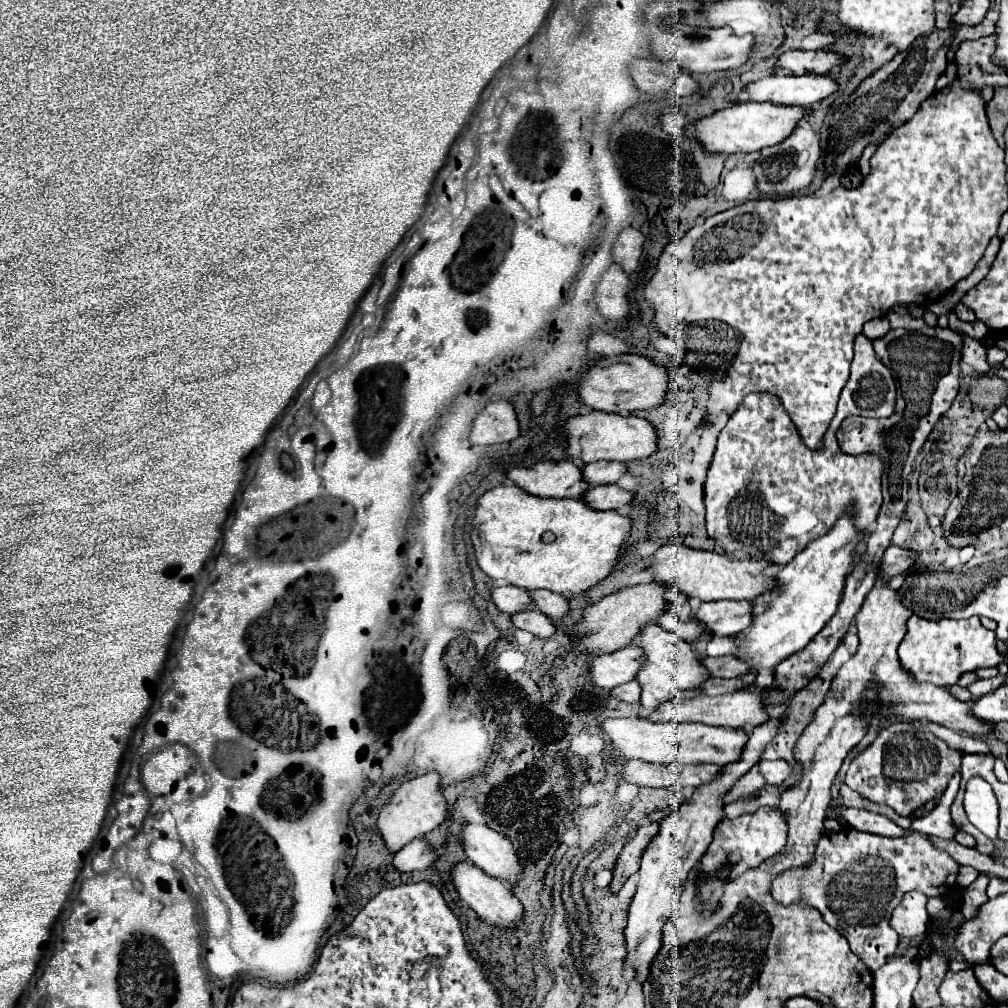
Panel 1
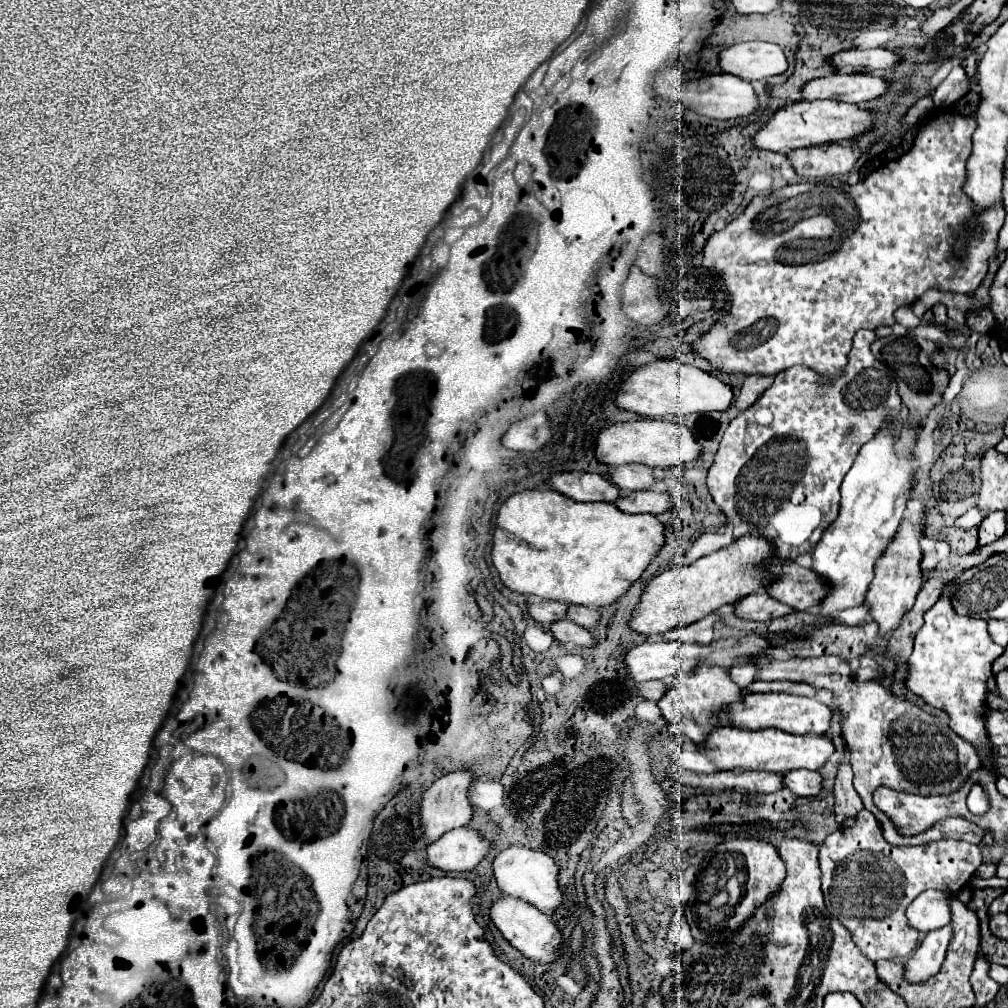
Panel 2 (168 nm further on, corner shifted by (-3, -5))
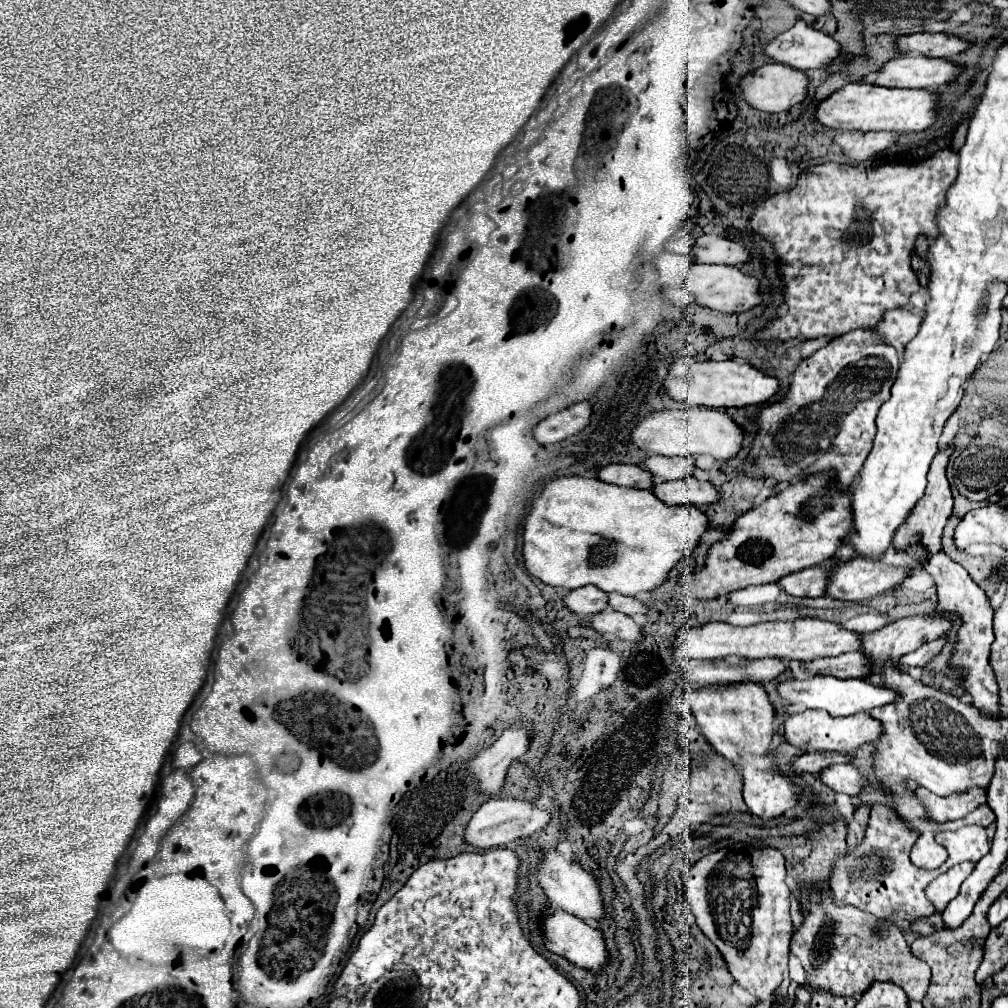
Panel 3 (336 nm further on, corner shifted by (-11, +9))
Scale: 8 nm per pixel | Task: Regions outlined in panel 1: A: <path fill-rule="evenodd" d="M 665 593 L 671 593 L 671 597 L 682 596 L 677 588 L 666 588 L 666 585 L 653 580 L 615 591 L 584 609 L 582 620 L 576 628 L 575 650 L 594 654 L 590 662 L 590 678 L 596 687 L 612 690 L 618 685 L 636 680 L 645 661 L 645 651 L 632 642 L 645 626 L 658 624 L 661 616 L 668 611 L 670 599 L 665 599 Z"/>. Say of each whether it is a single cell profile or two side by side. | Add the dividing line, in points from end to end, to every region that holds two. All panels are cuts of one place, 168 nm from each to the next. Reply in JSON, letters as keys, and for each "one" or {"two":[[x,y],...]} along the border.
{"A":{"two":[[631,644],[612,651],[594,656]]}}

